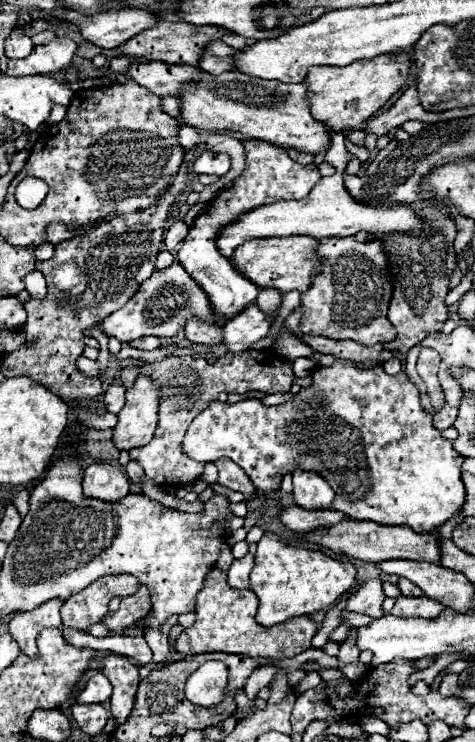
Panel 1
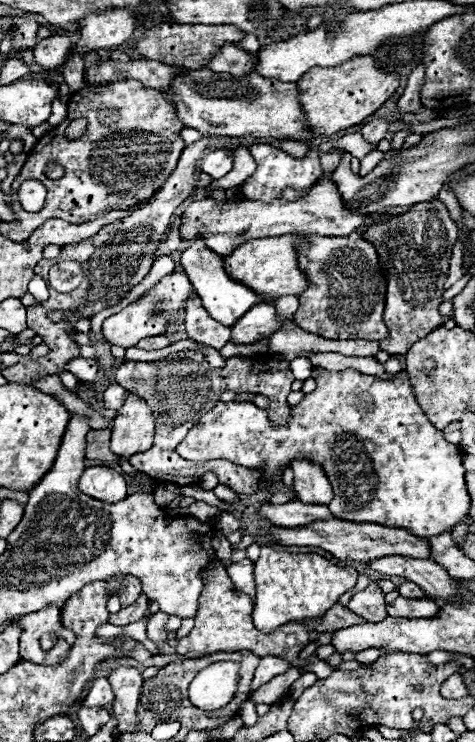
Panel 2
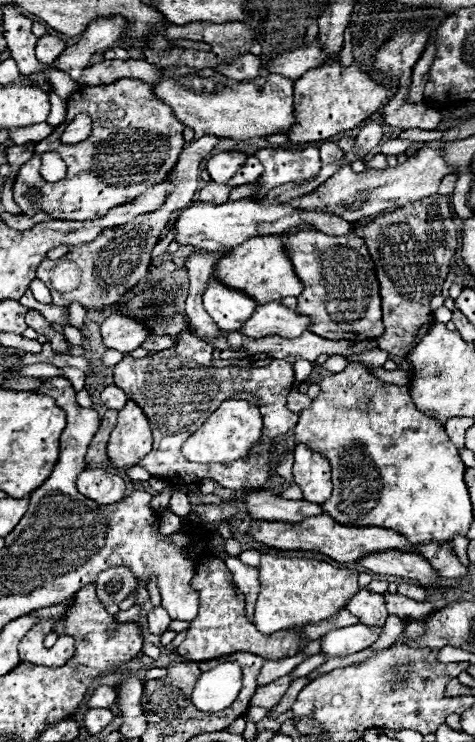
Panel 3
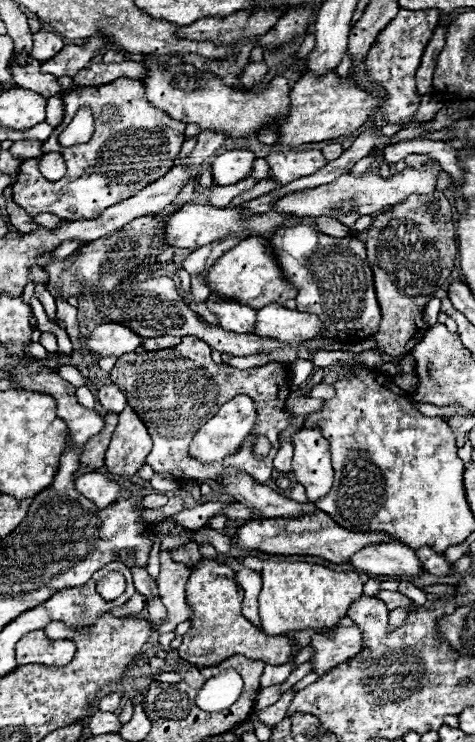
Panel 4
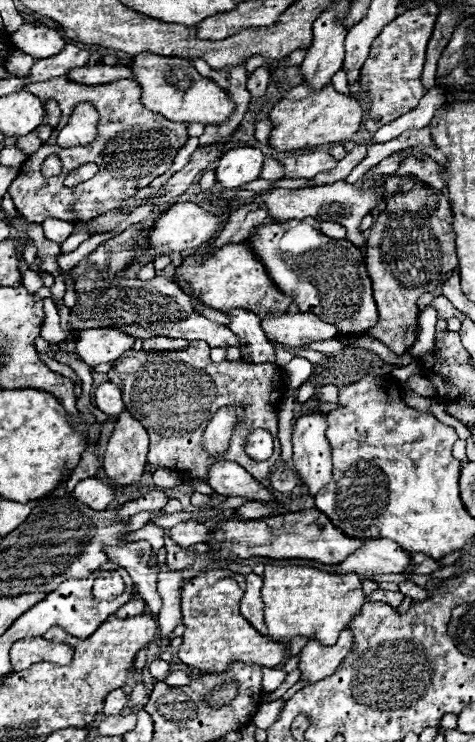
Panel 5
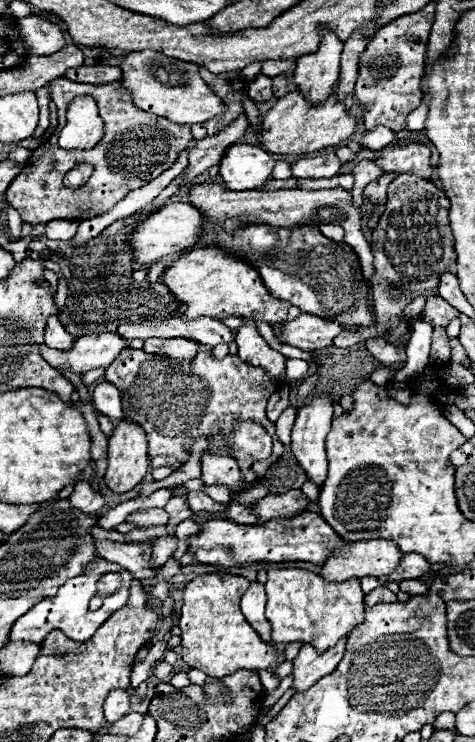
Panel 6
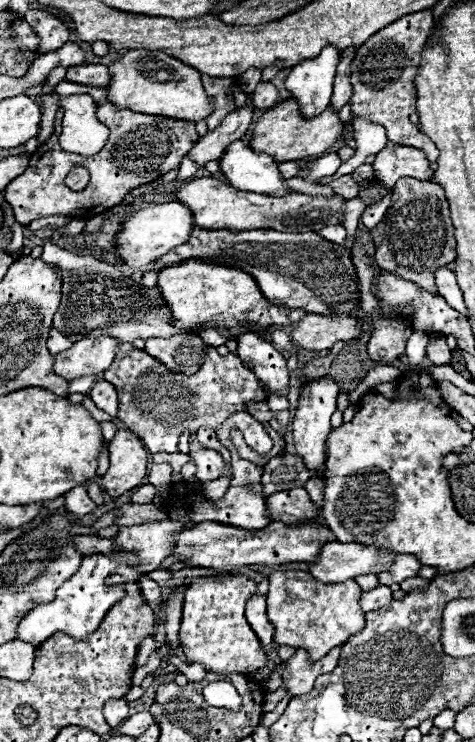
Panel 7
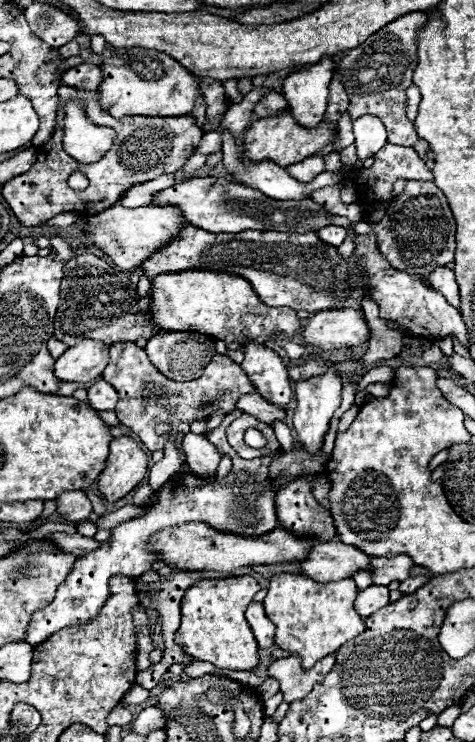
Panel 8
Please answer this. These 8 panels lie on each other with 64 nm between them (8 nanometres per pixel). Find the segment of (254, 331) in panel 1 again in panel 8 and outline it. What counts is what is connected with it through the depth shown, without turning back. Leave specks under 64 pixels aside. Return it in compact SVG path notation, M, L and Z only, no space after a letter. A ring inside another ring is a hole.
M344 308L316 312L312 318L308 318L300 336L316 350L334 350L364 344L370 330L362 312Z

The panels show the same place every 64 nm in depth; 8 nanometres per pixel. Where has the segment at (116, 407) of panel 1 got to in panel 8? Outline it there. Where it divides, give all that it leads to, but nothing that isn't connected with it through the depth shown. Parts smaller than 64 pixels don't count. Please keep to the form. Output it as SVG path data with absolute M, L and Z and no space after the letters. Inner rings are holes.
M96 380L88 388L88 404L94 410L114 410L118 402L118 392L104 380Z

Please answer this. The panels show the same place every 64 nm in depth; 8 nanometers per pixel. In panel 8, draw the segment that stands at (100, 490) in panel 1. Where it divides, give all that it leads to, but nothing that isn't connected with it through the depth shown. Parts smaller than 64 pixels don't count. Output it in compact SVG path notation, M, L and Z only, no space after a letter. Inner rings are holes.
M82 490L62 492L56 502L58 502L58 514L66 516L72 522L86 520L88 514L92 512L92 504L90 504L90 500L86 498L86 494Z

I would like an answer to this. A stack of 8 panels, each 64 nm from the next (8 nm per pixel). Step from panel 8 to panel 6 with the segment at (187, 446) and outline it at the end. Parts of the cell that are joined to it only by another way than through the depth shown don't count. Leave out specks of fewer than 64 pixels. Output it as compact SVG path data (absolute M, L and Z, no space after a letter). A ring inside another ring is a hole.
M216 454L202 456L202 480L206 486L226 486L228 490L238 490L246 484L238 462Z

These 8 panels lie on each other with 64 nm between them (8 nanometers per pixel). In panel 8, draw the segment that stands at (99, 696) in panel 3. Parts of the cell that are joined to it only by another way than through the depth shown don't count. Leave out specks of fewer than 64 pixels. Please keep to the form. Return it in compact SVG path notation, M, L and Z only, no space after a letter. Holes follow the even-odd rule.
M120 702L118 706L114 706L108 714L108 724L110 726L128 726L132 720L132 712Z

